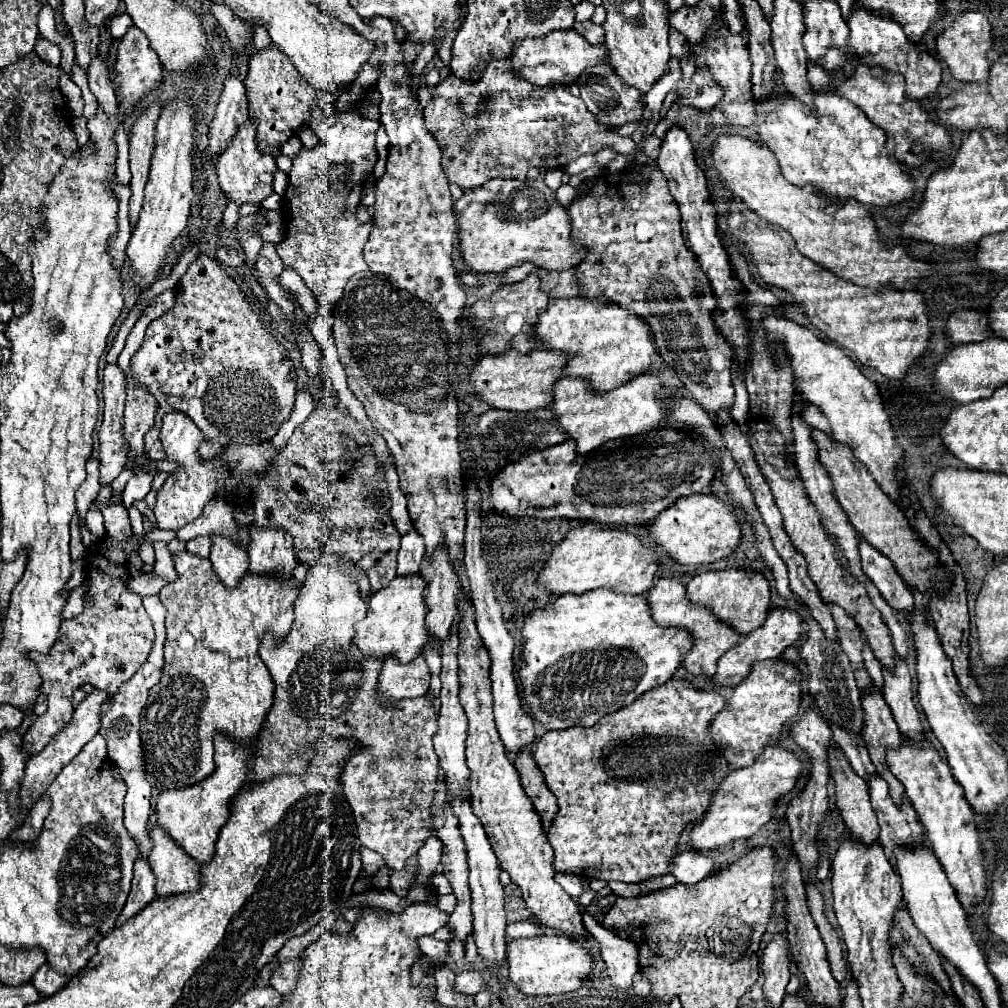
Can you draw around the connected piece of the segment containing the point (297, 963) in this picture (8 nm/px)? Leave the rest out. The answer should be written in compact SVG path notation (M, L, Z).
M302 956L298 958L290 958L284 964L280 964L280 968L272 974L270 978L270 986L274 990L278 990L282 996L288 996L298 982L300 976L300 966L302 966Z

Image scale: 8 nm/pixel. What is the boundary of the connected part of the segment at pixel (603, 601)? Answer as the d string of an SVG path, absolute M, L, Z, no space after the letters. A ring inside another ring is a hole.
M596 588L596 590L584 592L584 594L562 594L562 596L558 596L546 608L534 610L532 614L526 616L524 628L522 628L522 638L524 638L524 644L522 644L522 666L518 668L518 676L520 676L520 684L522 684L522 700L530 708L530 716L534 720L538 720L546 730L564 730L564 728L572 728L572 726L590 728L602 716L612 714L612 712L632 704L646 690L652 690L652 688L662 686L664 682L668 682L674 676L674 672L678 670L678 666L682 664L684 652L688 652L690 644L692 644L690 634L686 630L682 630L682 628L662 628L662 626L658 626L652 620L646 596L640 596L640 594L636 594L636 596L632 596L632 594L616 594L616 592L610 592L608 588Z

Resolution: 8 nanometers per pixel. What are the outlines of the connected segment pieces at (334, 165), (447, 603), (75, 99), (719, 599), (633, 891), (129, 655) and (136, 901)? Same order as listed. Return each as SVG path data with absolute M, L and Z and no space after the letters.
M316 108L312 112L312 120L308 124L312 132L318 136L318 146L308 150L302 148L300 154L292 160L292 172L290 172L290 184L288 190L282 198L280 214L282 220L286 222L288 236L282 244L276 244L276 250L284 262L284 266L292 266L306 286L314 292L314 298L318 302L318 308L334 308L336 302L342 298L344 286L350 276L356 272L368 270L362 248L368 242L370 234L370 222L360 224L356 220L356 208L362 200L362 182L366 174L374 168L376 164L376 146L374 146L374 134L378 130L378 120L368 120L364 118L358 110L350 110L344 114L324 114L324 110Z
M436 552L430 560L424 558L420 576L422 580L426 580L424 604L428 608L428 636L434 636L438 642L444 642L450 636L450 628L456 616L454 596L458 592L458 580L454 580L454 572L450 564L446 564L446 552Z
M63 72L62 78L60 78L60 90L66 98L66 106L70 110L72 116L82 116L82 106L84 106L84 100L82 100L82 92L80 88L66 76L66 73Z
M712 570L696 574L686 584L686 598L712 610L716 618L730 624L734 632L748 634L760 628L766 618L766 612L770 608L770 586L768 580L756 570Z
M646 880L644 884L638 882L638 884L624 884L624 882L608 882L612 894L616 896L636 896L636 894L642 894L642 892L650 892L650 888L656 888L656 886L650 886Z
M108 504L102 508L102 516L106 524L106 536L88 548L92 560L88 562L88 558L84 558L86 576L90 582L84 596L84 612L72 620L62 622L62 636L48 654L34 652L34 662L38 664L42 676L42 692L48 696L48 710L38 716L30 726L30 732L26 732L26 744L34 744L34 752L40 752L50 742L50 738L68 724L74 712L74 688L92 684L94 688L114 696L118 688L146 662L154 642L154 628L142 606L142 596L126 588L128 568L118 544L126 542L132 534L128 510L118 504Z
M136 860L134 864L134 878L132 878L132 890L126 900L124 910L120 912L116 926L122 926L132 916L136 916L140 910L144 910L154 900L154 874L150 872L148 860Z

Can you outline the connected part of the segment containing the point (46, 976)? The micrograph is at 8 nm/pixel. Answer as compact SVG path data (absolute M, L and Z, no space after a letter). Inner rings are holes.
M42 964L42 968L34 974L34 978L32 978L32 984L34 984L34 988L40 992L40 996L50 996L50 994L56 994L60 988L64 988L64 984L66 984L68 980L66 980L66 976L62 976L62 974L58 974L58 972L54 972L48 964Z

